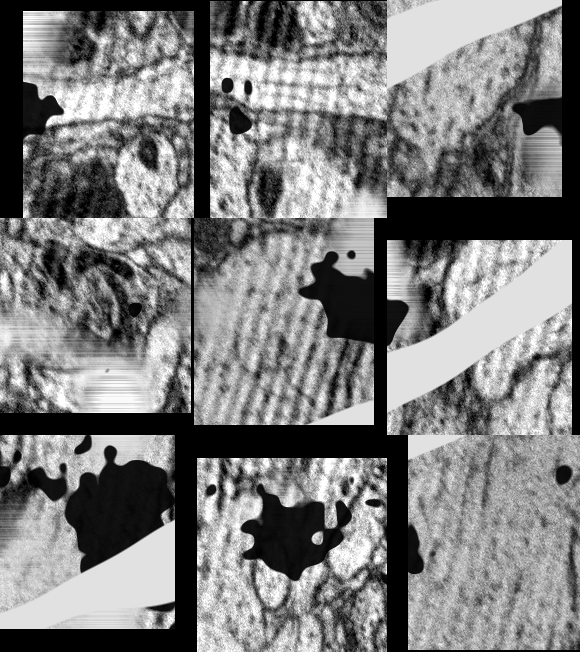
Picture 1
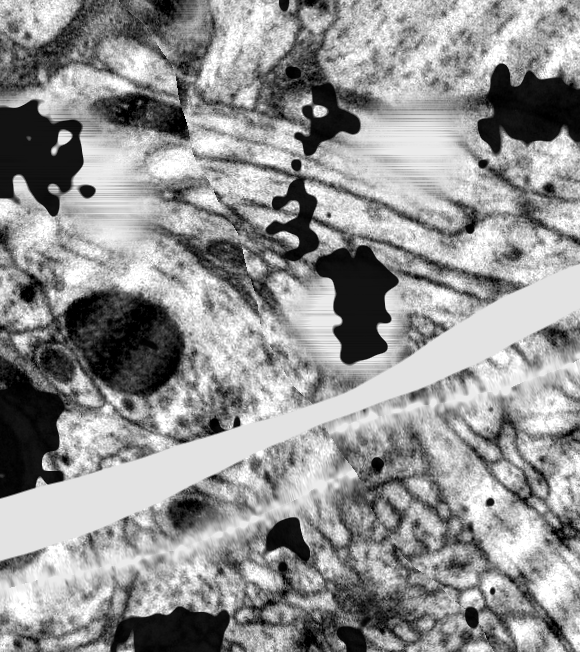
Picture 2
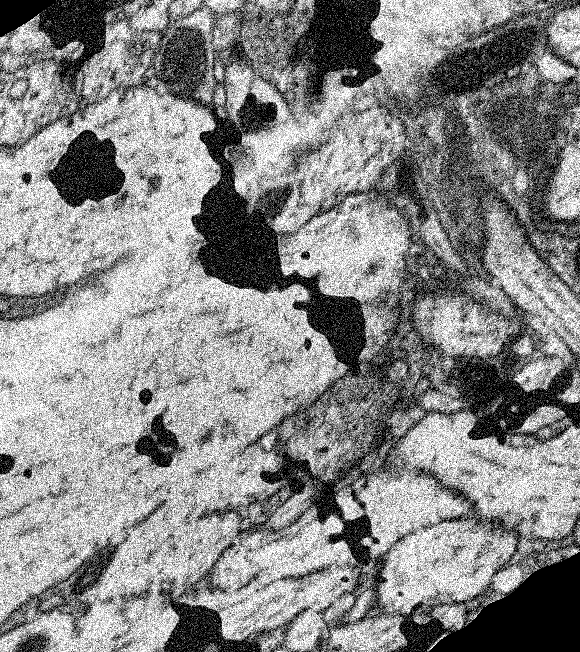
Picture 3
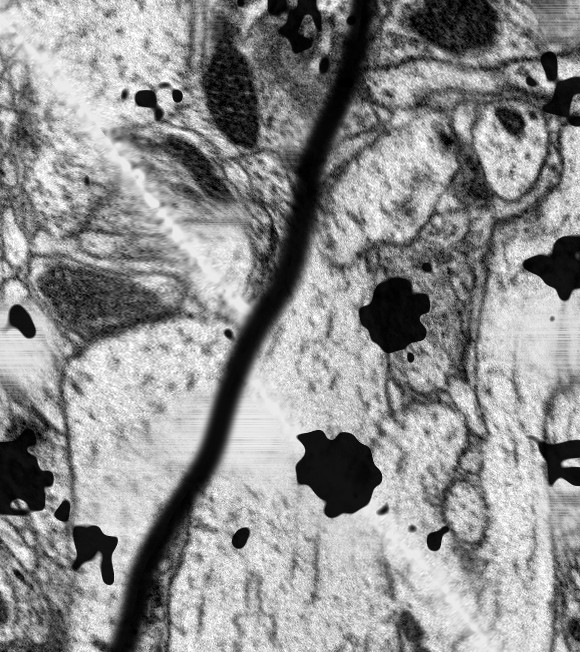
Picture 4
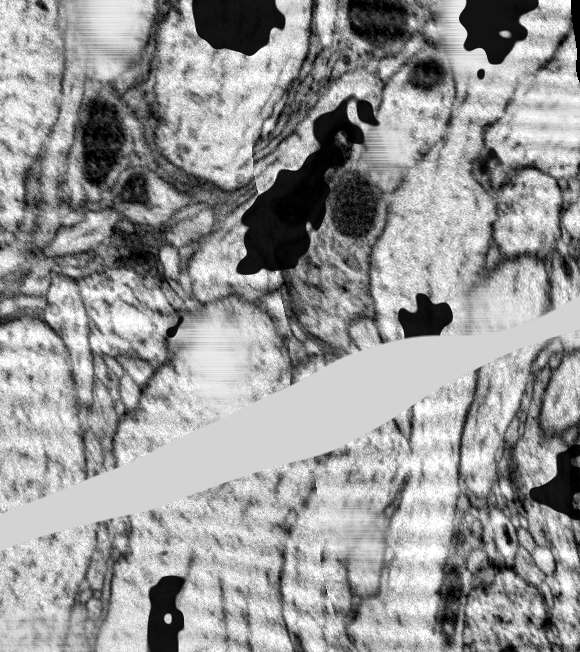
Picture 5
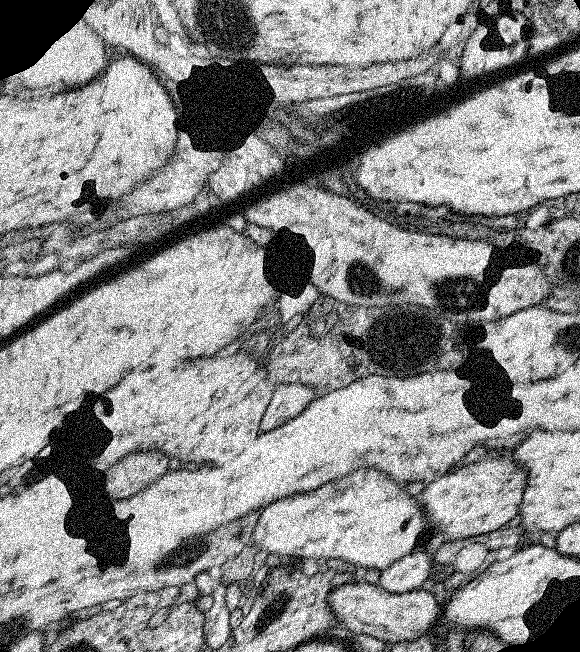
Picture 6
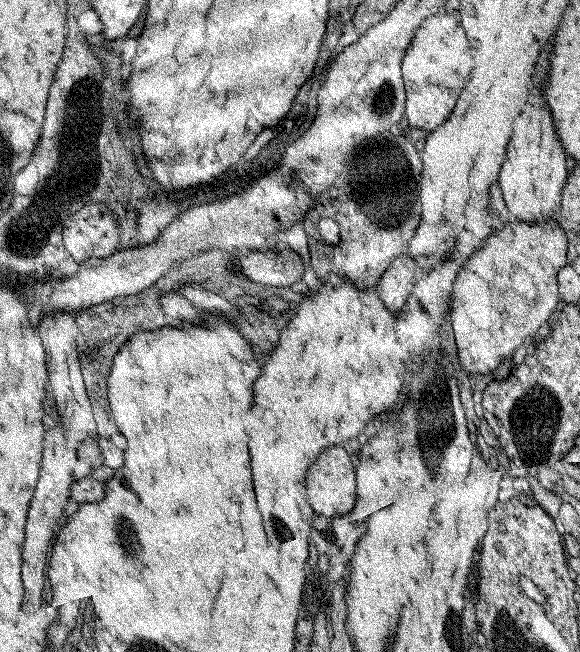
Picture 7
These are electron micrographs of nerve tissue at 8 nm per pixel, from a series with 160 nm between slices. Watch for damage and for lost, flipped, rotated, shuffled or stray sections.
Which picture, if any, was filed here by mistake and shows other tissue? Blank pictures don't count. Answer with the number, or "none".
2

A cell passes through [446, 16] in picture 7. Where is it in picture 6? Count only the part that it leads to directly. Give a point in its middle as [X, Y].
[534, 343]

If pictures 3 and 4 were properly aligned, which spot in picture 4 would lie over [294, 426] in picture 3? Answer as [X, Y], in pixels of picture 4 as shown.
[412, 390]

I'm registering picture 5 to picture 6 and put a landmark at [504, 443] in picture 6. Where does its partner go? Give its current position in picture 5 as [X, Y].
[477, 151]

